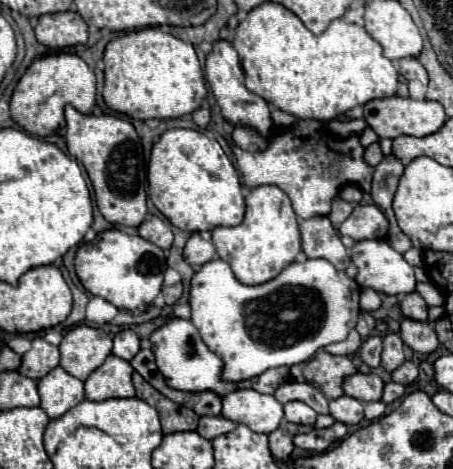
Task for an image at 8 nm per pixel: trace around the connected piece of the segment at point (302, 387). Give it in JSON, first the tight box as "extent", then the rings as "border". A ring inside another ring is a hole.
{"extent":[274,383,328,413],"border":[[[286,383],[280,389],[276,389],[274,397],[284,405],[288,401],[302,401],[306,405],[310,405],[316,413],[328,413],[328,399],[314,387],[308,383]]]}

